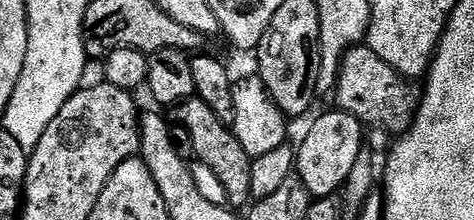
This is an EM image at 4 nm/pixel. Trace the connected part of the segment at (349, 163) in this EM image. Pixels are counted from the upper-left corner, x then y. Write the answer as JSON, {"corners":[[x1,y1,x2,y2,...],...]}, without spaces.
{"corners":[[333,110,326,112,310,128,310,133,296,148,296,176,302,181,307,193,314,198,330,198,343,187,356,165,356,158,364,148,362,142,363,121,358,117]]}

